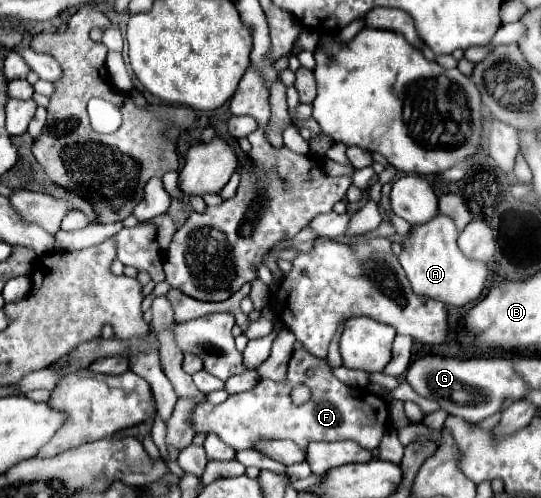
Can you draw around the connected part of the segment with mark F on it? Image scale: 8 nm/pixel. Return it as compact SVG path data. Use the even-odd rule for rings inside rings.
M298 349L288 365L288 383L260 379L254 389L232 395L222 405L204 401L194 409L190 423L196 433L216 433L236 451L252 449L260 439L290 439L300 449L306 449L310 441L356 441L360 447L372 451L386 431L386 409L388 403L382 397L372 393L366 395L364 389L344 385L332 375L326 359L314 357L306 349ZM300 383L312 391L312 399L304 405L294 405L290 391Z

